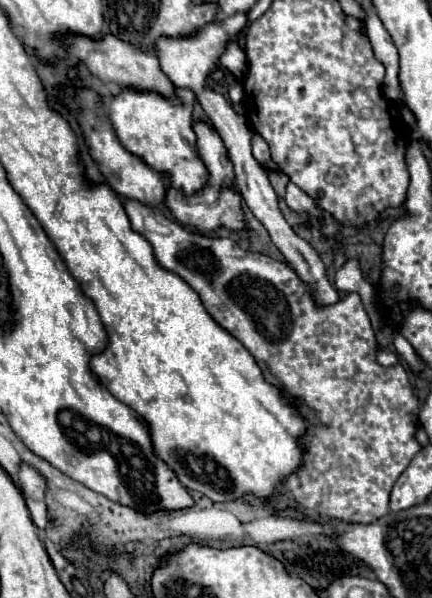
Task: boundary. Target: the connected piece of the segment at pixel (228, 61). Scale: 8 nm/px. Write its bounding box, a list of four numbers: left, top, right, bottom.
[219,37,245,79]

